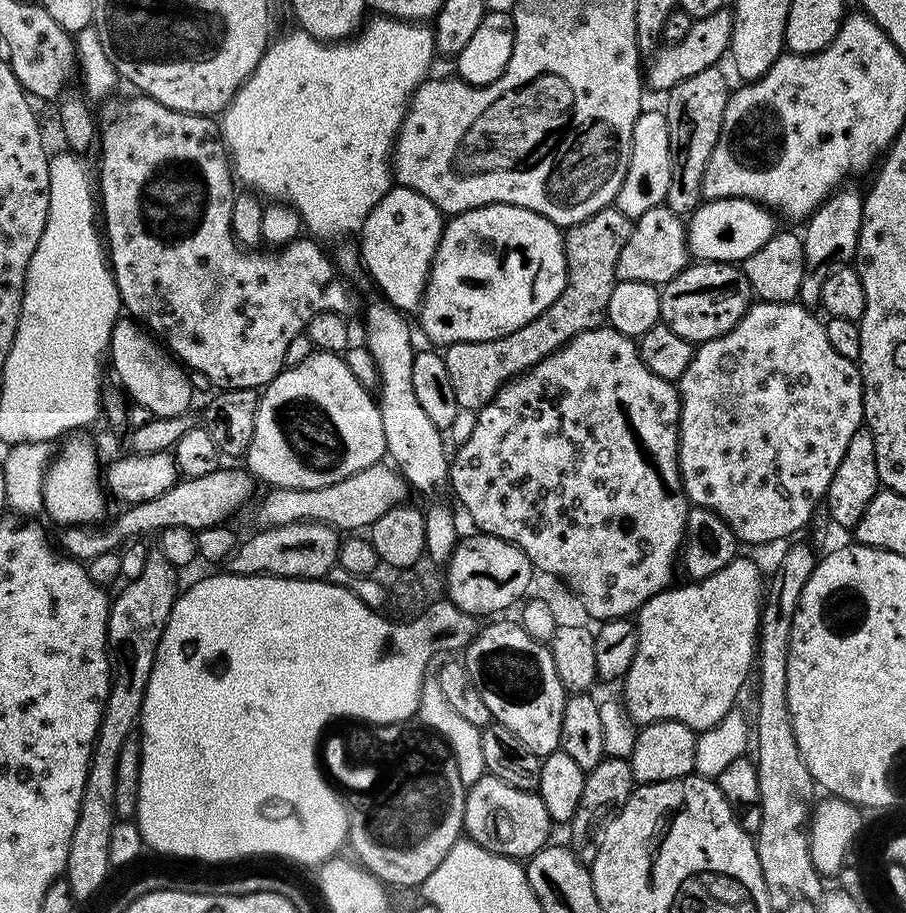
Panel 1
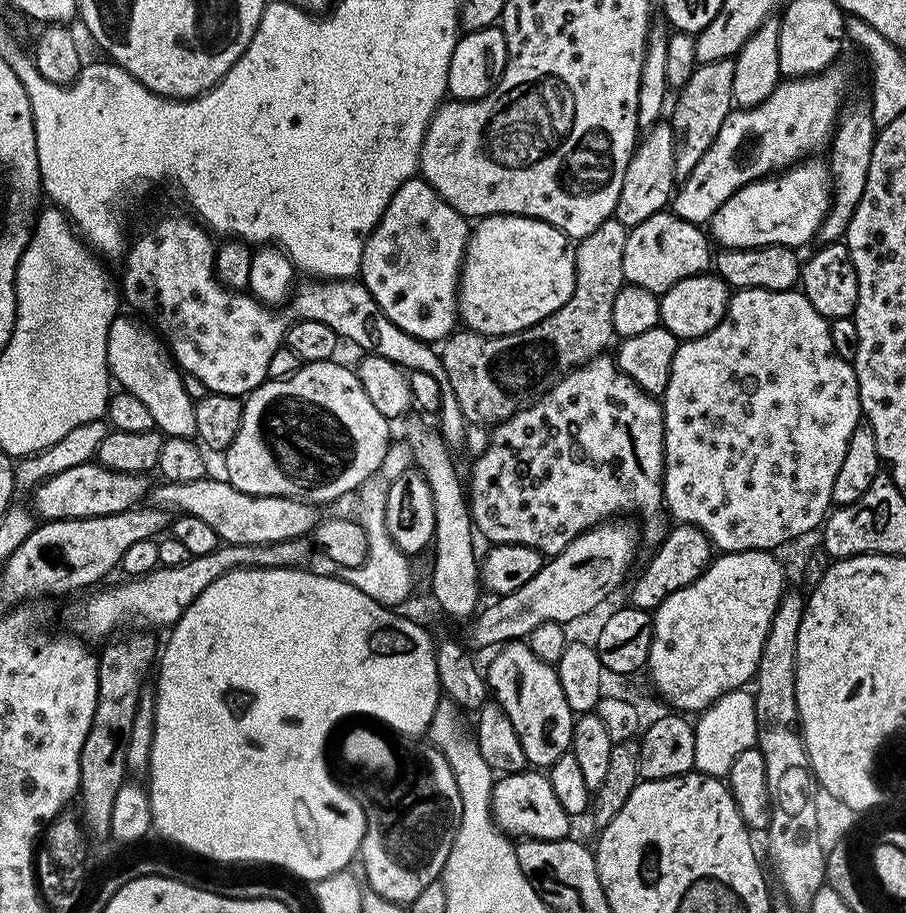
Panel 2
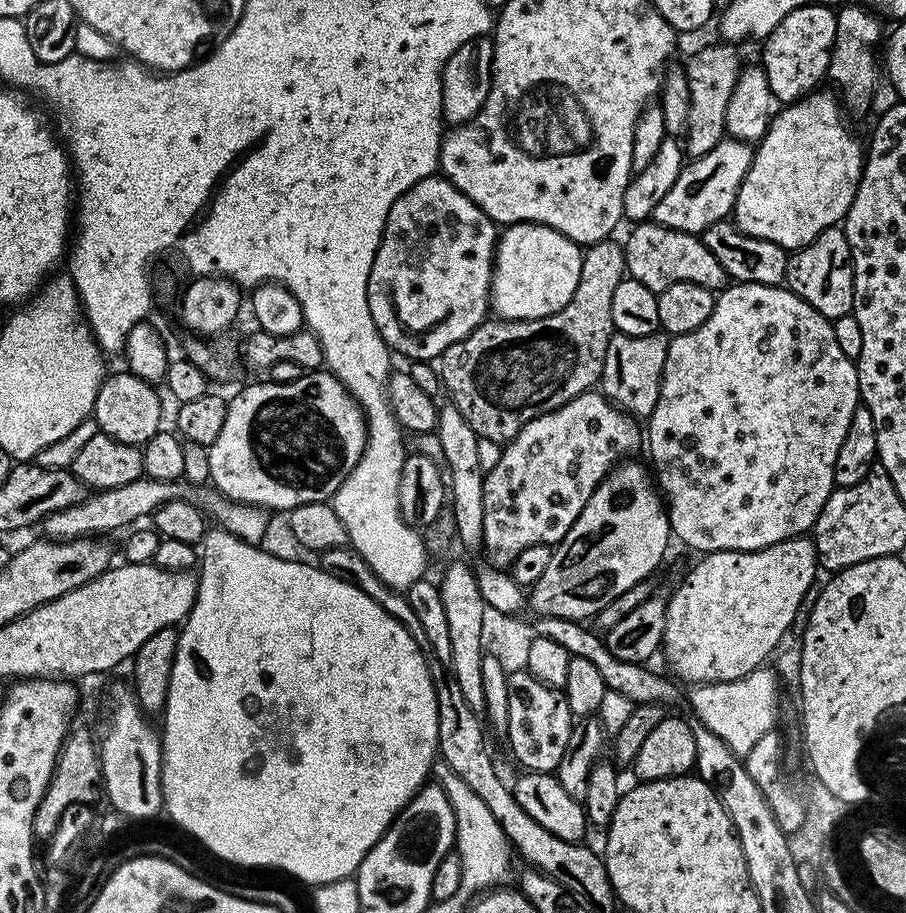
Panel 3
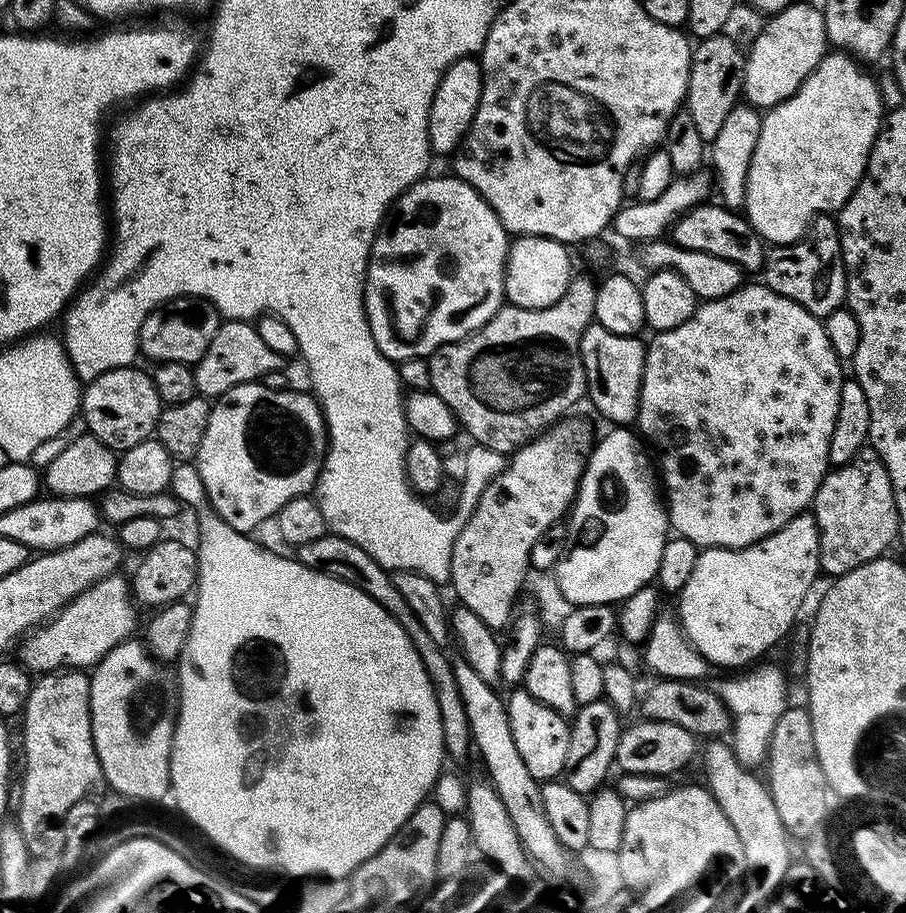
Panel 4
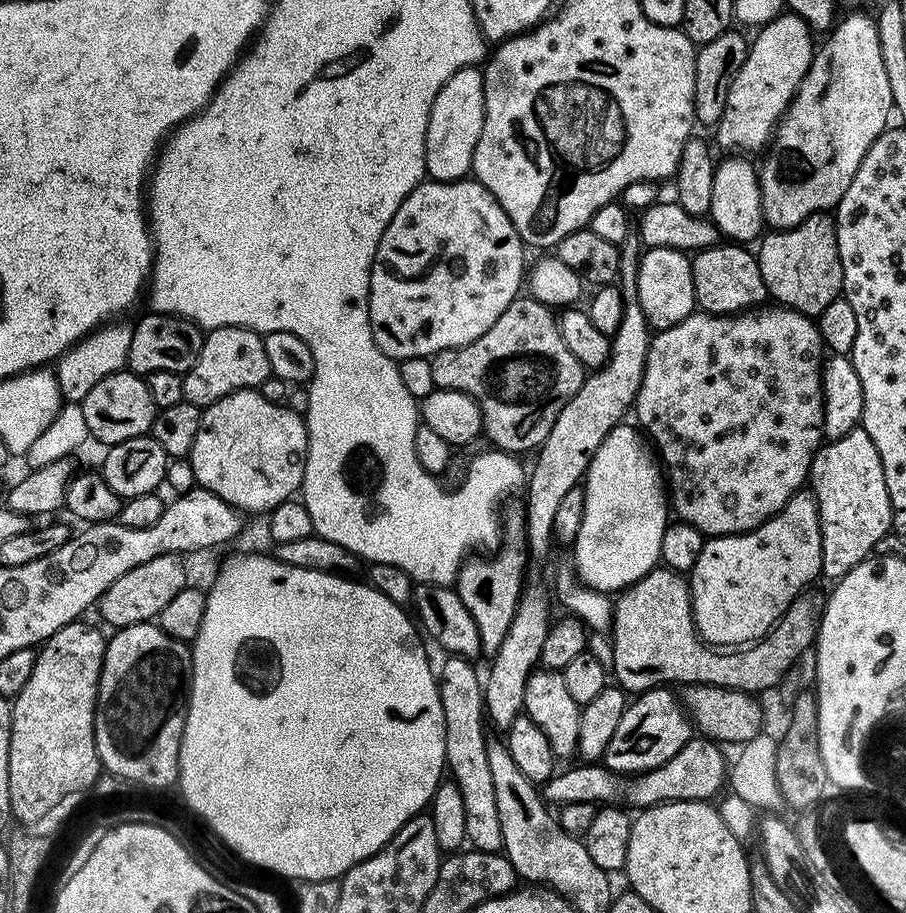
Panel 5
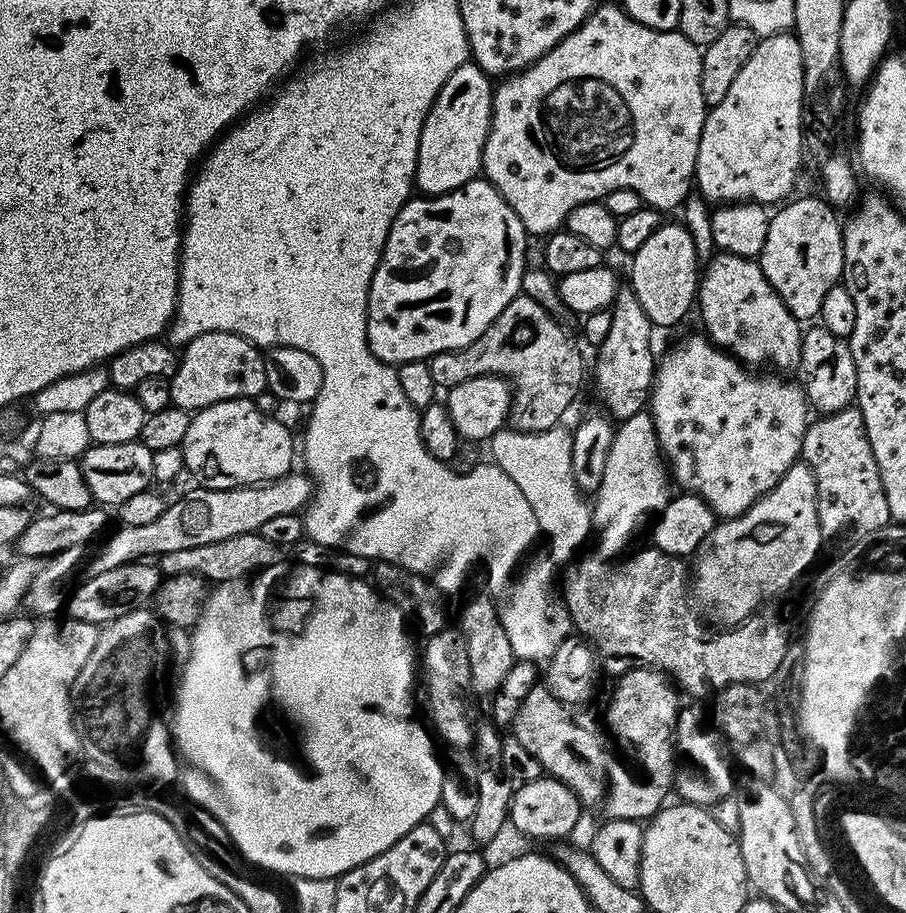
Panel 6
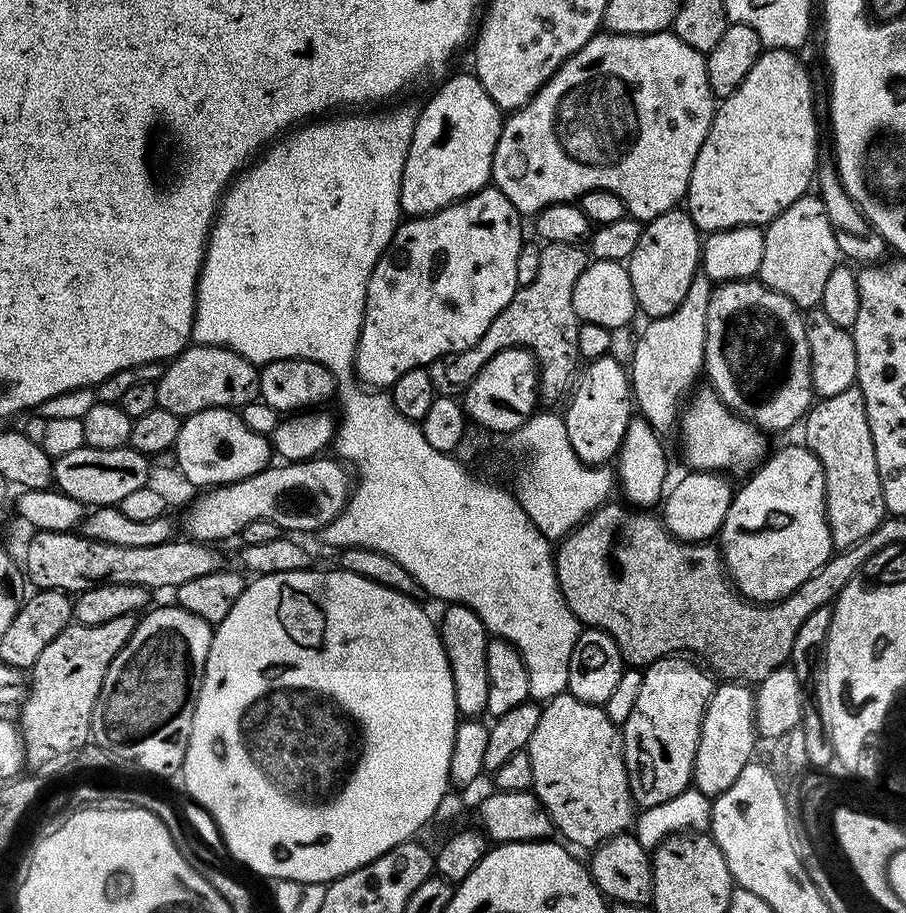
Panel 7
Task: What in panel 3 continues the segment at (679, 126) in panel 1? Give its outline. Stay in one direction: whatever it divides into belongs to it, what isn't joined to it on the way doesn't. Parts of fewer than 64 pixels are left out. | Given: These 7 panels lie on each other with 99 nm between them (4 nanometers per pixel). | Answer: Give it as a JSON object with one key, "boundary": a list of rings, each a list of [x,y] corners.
{"boundary":[[[727,42],[715,43],[698,49],[689,58],[688,66],[686,65],[690,88],[690,118],[686,133],[686,152],[692,158],[705,156],[725,139],[726,106],[730,102],[730,94],[734,94],[734,86],[740,77],[742,61],[740,61],[739,51],[741,49]]]}

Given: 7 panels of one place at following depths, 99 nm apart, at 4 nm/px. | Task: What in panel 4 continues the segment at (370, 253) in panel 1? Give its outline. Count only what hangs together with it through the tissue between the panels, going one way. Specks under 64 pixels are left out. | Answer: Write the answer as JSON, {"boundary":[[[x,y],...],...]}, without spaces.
{"boundary":[[[432,174],[407,188],[400,199],[396,201],[391,220],[383,229],[382,234],[377,236],[372,243],[372,256],[368,260],[368,275],[364,277],[364,313],[368,315],[370,334],[374,334],[374,342],[378,346],[378,350],[382,350],[385,358],[393,362],[427,358],[444,344],[461,340],[463,336],[469,336],[471,332],[476,332],[505,303],[504,269],[508,259],[510,233],[502,226],[502,222],[496,216],[496,211],[478,194],[478,190],[474,190],[474,186],[470,186],[455,174],[449,174],[449,176]]]}

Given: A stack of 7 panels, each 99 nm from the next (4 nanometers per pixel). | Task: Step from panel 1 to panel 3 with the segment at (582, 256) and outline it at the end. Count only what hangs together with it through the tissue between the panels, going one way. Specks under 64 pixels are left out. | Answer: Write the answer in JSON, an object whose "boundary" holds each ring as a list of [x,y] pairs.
{"boundary":[[[612,238],[600,240],[584,252],[578,290],[574,290],[574,298],[570,298],[562,310],[541,320],[527,322],[485,319],[469,336],[454,342],[438,358],[440,382],[443,391],[448,391],[447,399],[459,410],[462,418],[470,422],[470,430],[474,430],[481,440],[493,440],[503,446],[519,434],[526,422],[553,412],[575,396],[589,391],[599,381],[606,346],[614,334],[610,305],[618,282],[626,276],[624,249],[614,241]]]}

